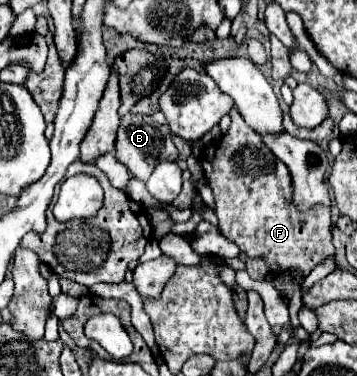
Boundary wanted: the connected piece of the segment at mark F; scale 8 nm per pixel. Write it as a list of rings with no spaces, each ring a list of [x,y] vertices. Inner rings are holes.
[[[235,108],[231,110],[231,120],[229,130],[217,142],[205,146],[199,156],[207,184],[215,196],[219,228],[223,236],[235,242],[249,258],[265,258],[271,274],[283,274],[291,282],[297,282],[293,274],[295,268],[307,276],[319,262],[335,254],[329,208],[317,206],[305,214],[297,214],[295,206],[291,206],[291,176],[287,166],[265,148],[261,136],[245,124]]]

